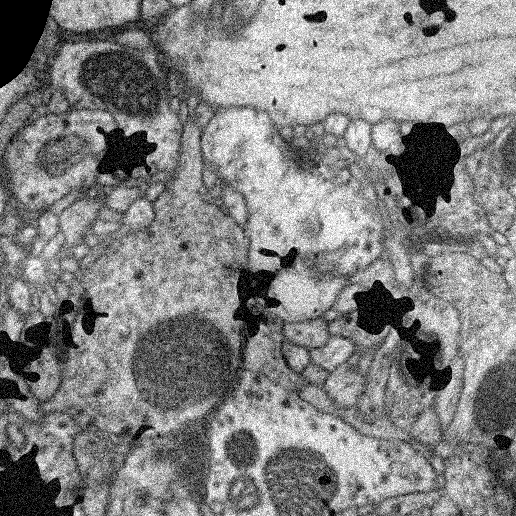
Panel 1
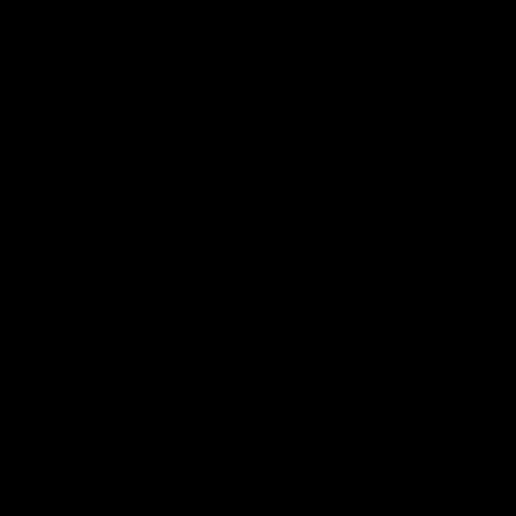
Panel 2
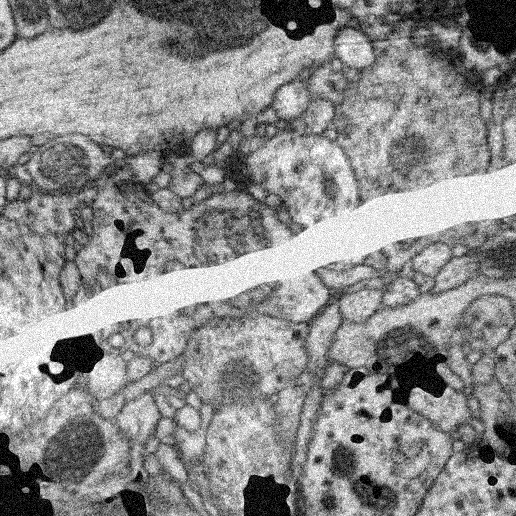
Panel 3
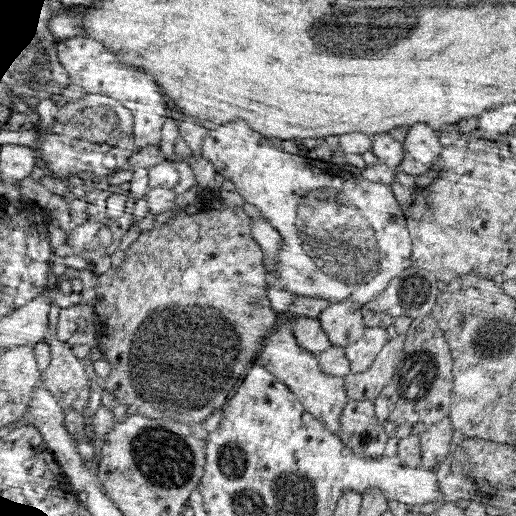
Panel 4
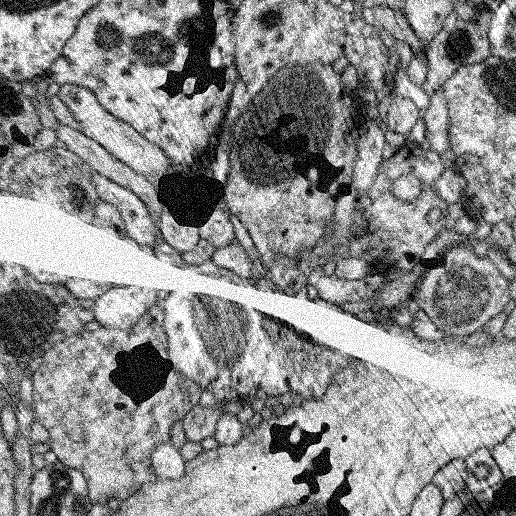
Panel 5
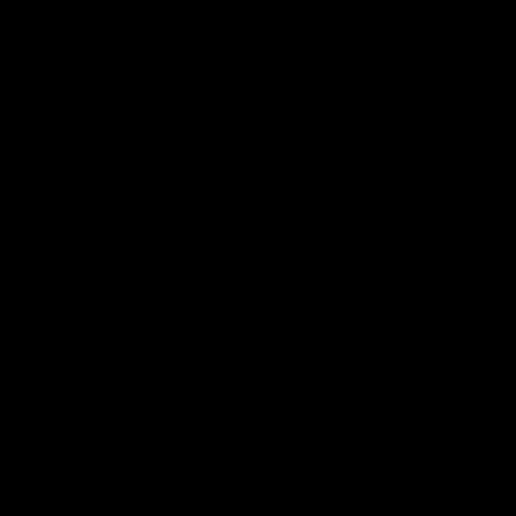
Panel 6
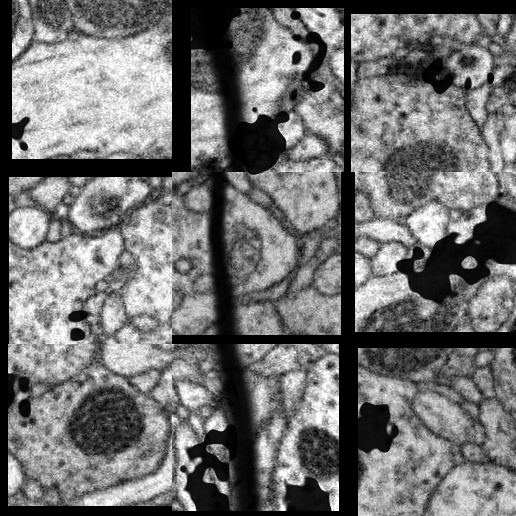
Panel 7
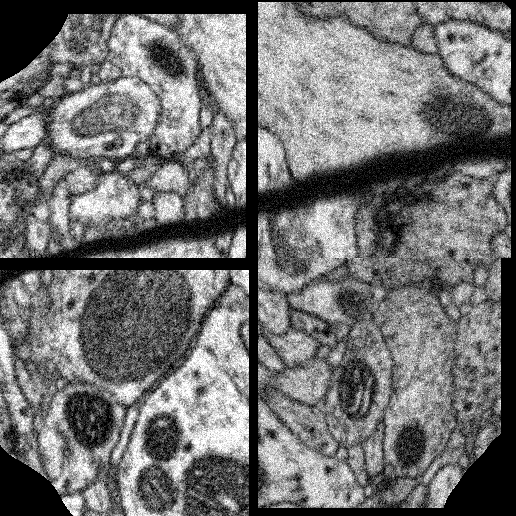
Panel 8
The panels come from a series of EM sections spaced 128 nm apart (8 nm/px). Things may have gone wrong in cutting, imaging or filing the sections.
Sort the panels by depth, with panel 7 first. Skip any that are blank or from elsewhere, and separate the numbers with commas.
7, 3, 5, 4, 8, 1

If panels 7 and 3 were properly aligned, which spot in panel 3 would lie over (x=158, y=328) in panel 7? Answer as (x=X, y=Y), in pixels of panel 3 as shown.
(x=136, y=331)

